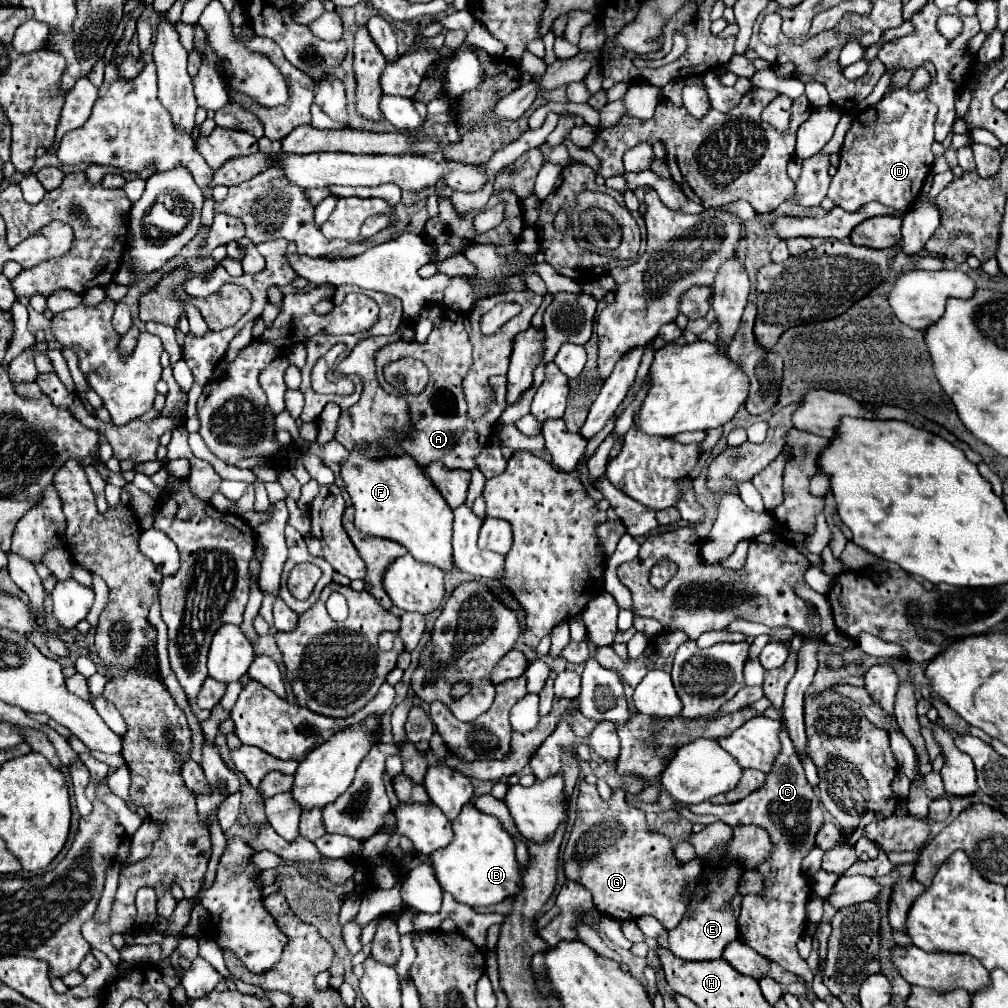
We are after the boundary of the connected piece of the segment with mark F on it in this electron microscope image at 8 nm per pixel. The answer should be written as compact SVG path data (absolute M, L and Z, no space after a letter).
M354 448L348 452L348 458L340 462L340 478L344 480L344 488L352 498L354 506L354 526L370 536L390 538L402 544L416 560L438 566L440 570L452 568L452 510L448 508L442 494L432 484L430 476L412 456L384 456L384 458L368 458L362 448Z

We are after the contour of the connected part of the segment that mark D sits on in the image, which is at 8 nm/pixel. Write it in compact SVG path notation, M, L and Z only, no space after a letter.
M910 86L892 88L876 106L864 110L850 126L842 150L840 150L840 166L832 178L828 196L846 212L856 212L860 206L868 202L880 202L894 210L906 212L920 196L926 176L932 172L934 154L930 150L934 142L934 122L936 108L926 100L926 90L912 92Z

